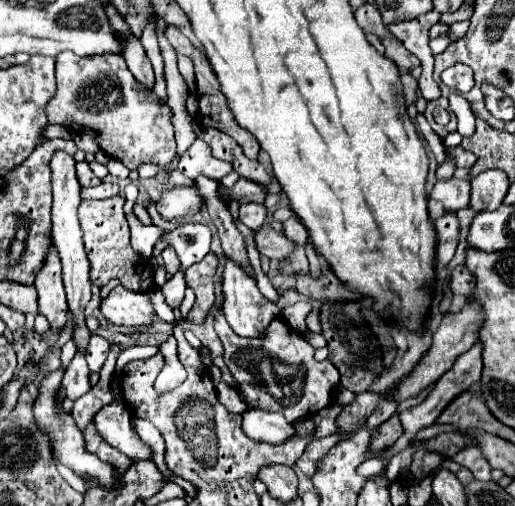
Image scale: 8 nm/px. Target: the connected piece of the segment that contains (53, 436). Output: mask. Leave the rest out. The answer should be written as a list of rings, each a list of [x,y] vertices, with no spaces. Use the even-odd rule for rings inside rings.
[[[54,370],[54,372],[48,372],[42,382],[40,382],[40,388],[38,388],[38,396],[32,404],[32,412],[34,412],[34,420],[40,428],[40,432],[48,438],[48,444],[50,444],[50,452],[52,452],[52,458],[64,466],[68,466],[76,476],[80,476],[82,480],[96,480],[100,488],[104,490],[118,490],[122,488],[122,474],[108,462],[100,460],[96,454],[88,452],[86,450],[86,440],[84,440],[84,434],[82,430],[76,426],[74,418],[64,412],[58,404],[58,390],[60,390],[60,382],[62,382],[62,376],[64,372],[62,370]]]

